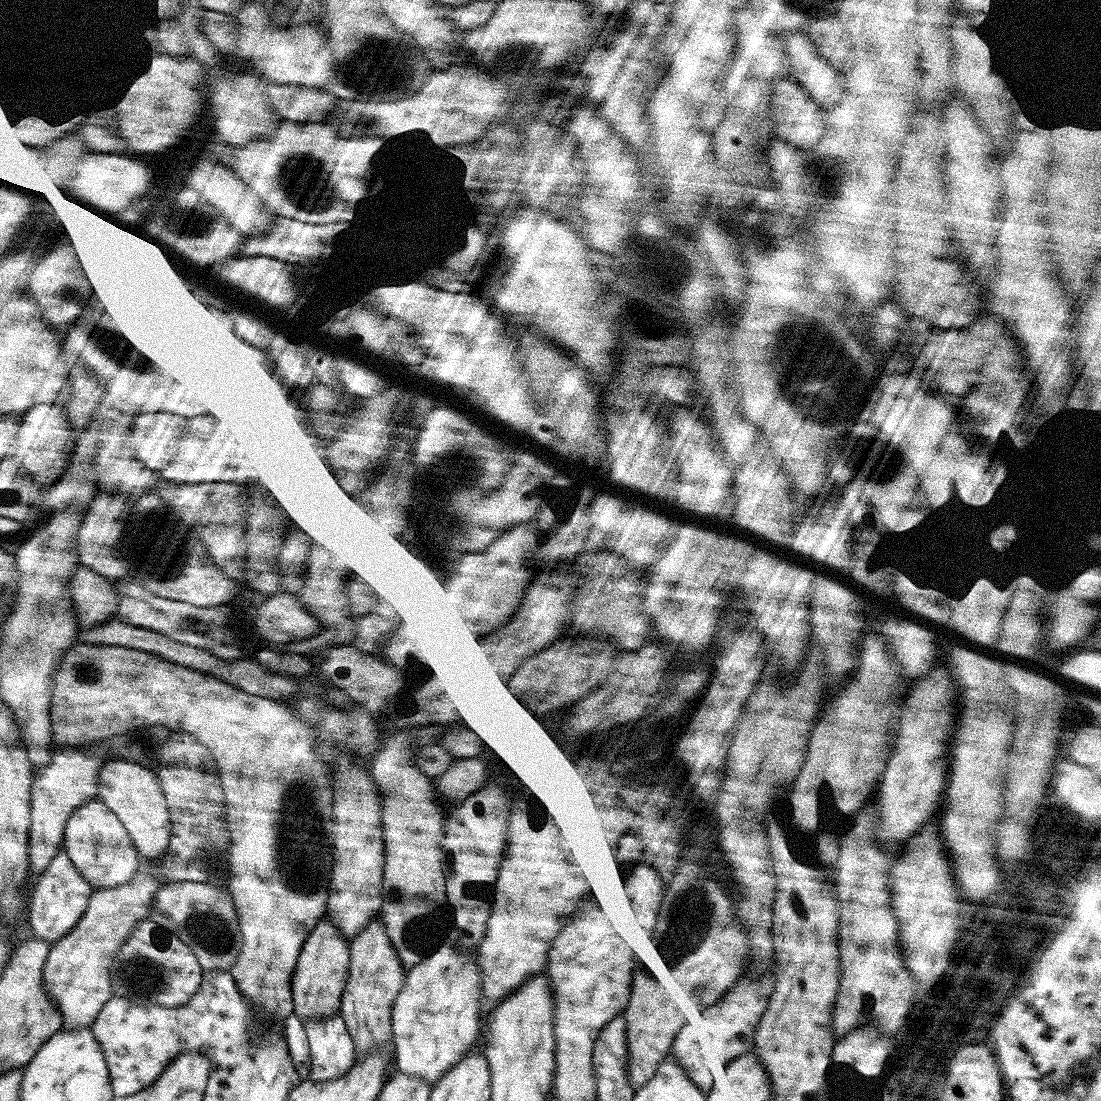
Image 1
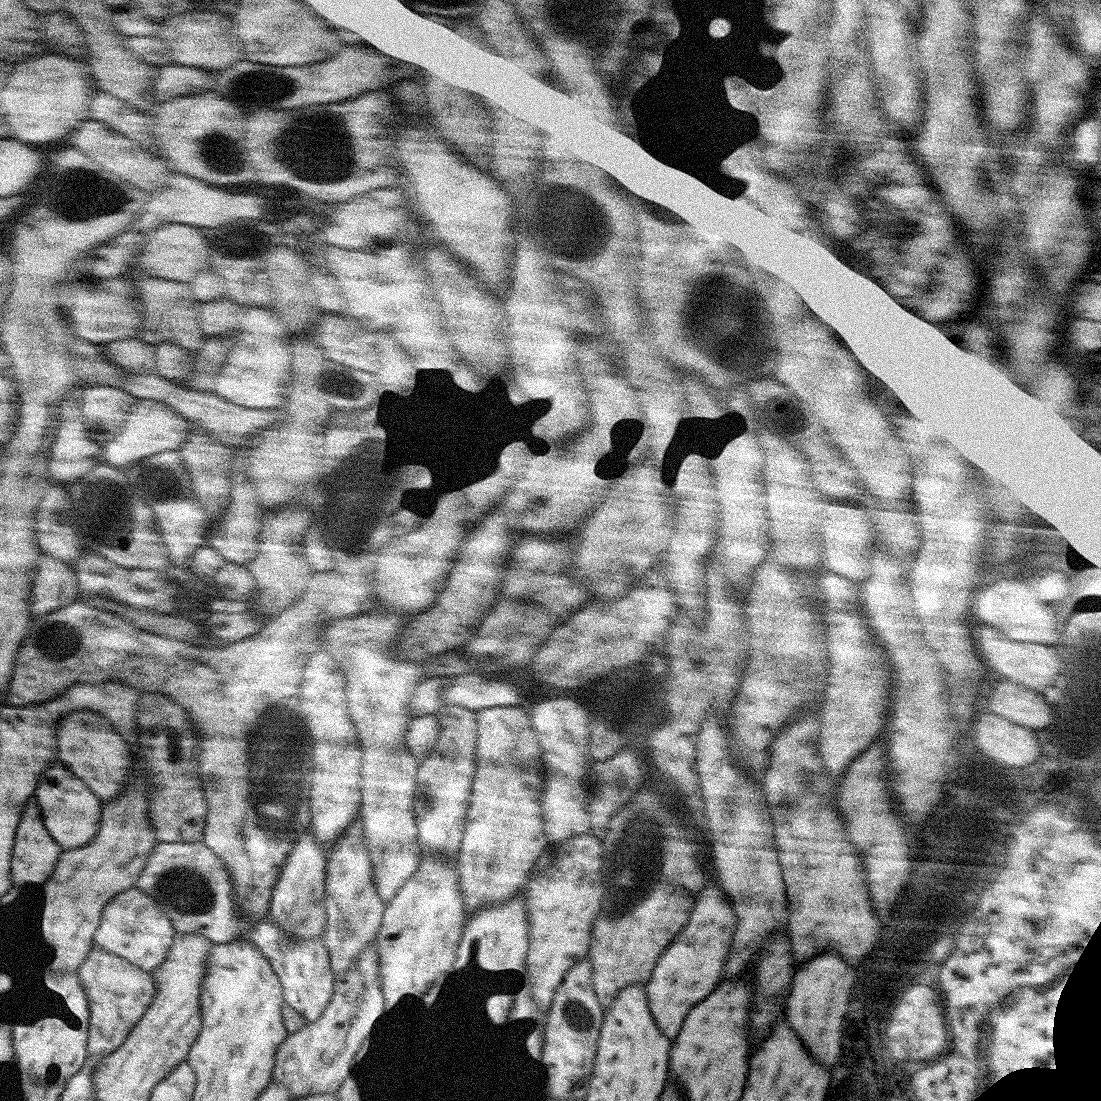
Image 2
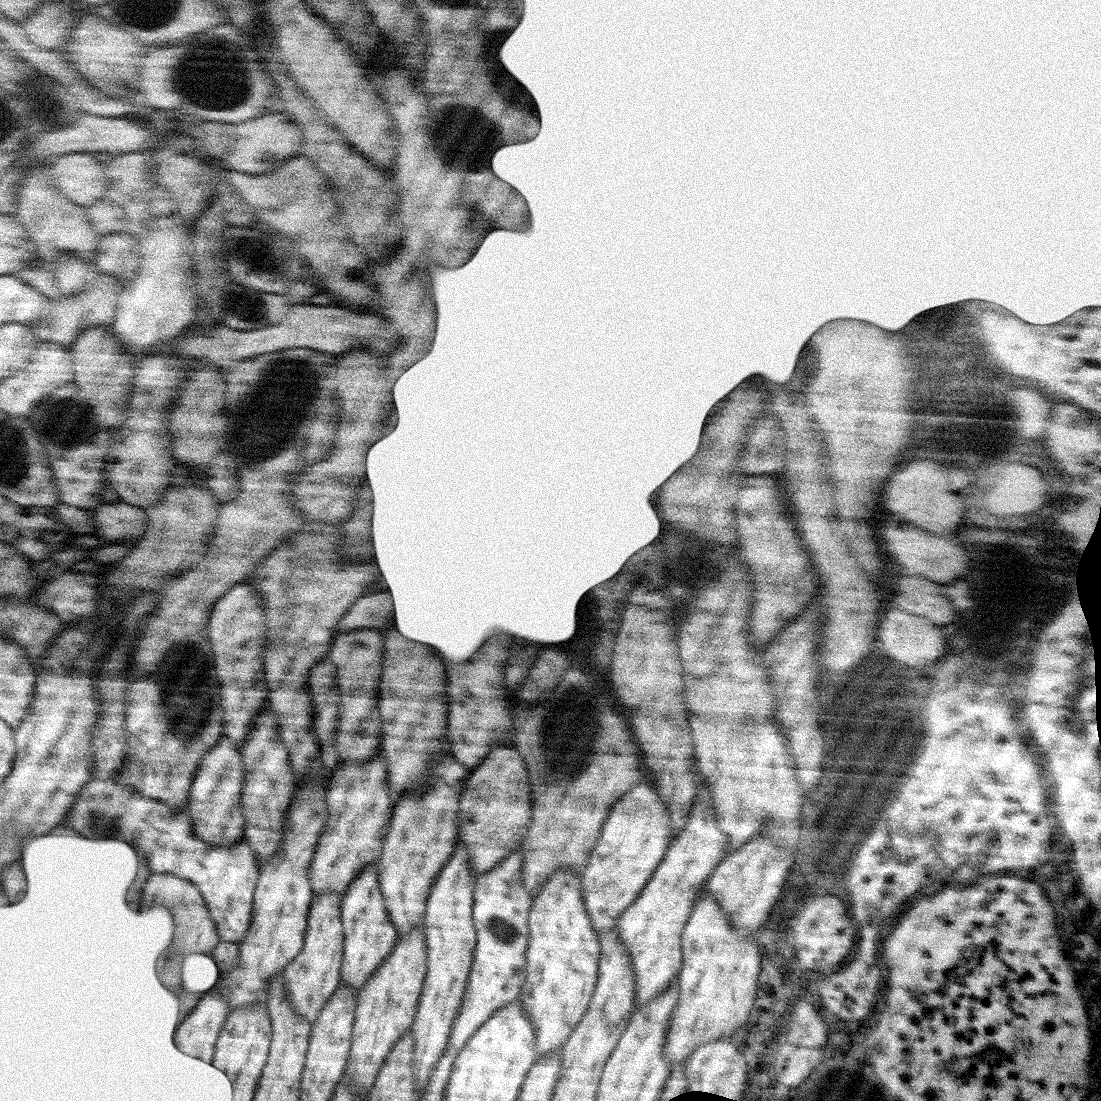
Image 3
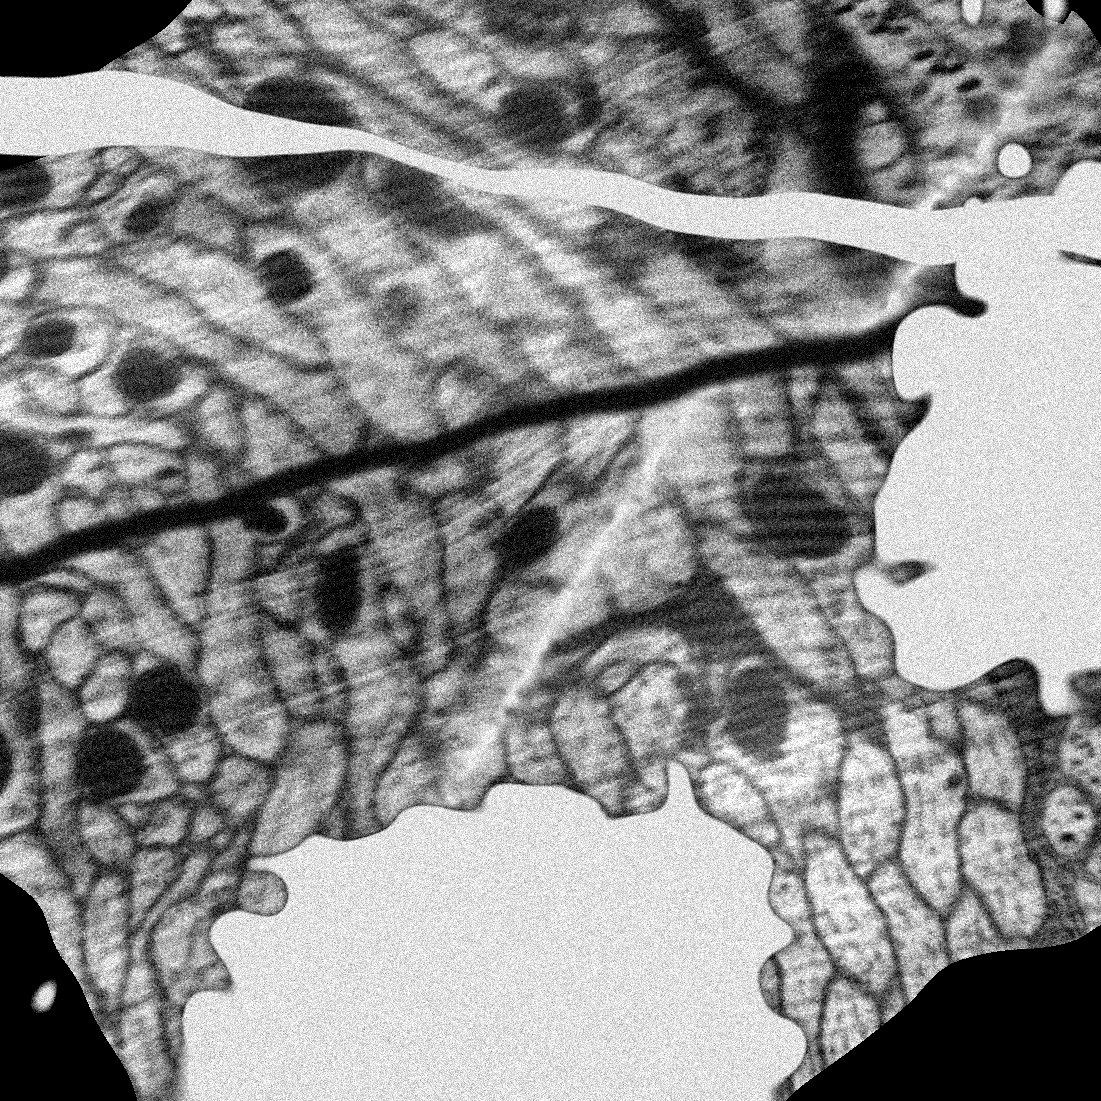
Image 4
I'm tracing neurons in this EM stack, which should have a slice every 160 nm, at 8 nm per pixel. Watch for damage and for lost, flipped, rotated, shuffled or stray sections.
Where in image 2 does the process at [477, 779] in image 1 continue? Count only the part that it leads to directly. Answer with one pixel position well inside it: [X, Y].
[424, 731]

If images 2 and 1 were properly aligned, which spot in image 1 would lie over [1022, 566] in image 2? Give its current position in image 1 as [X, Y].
[1099, 621]

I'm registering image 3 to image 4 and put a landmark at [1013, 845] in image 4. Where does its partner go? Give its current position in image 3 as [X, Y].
[747, 929]

